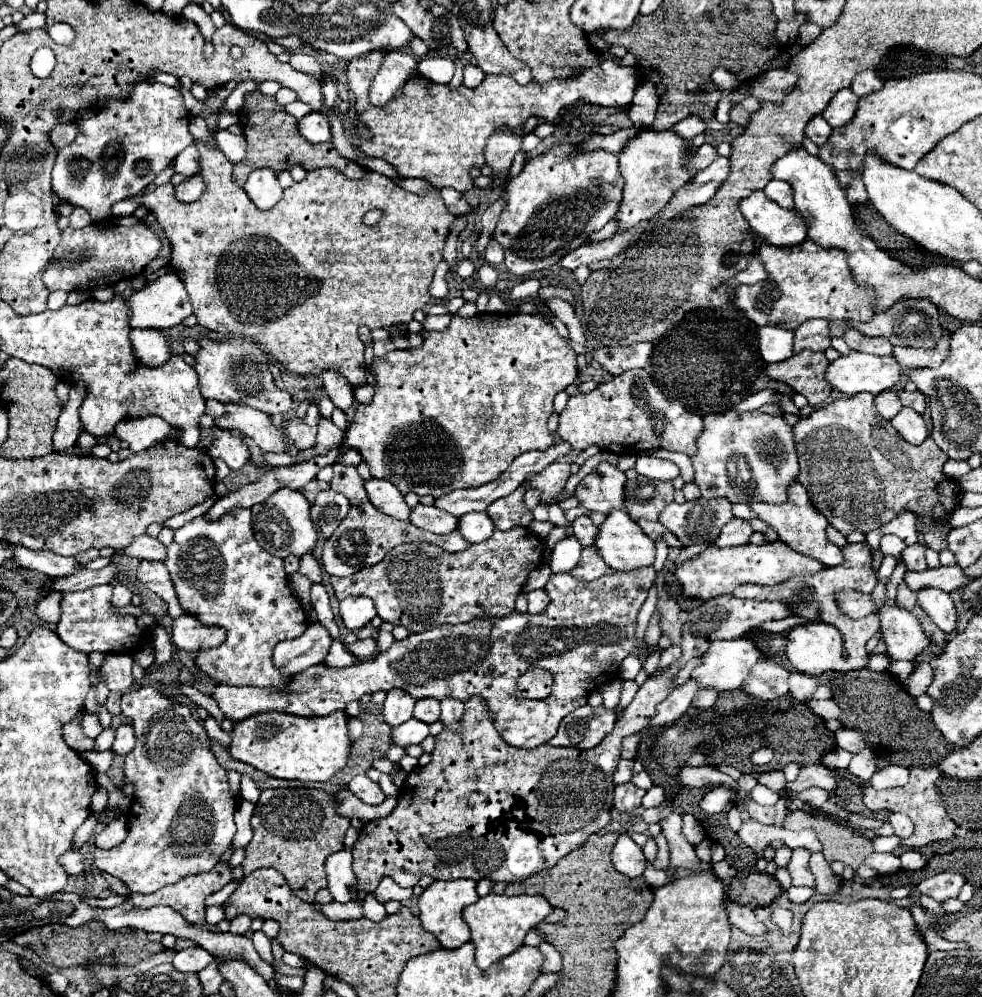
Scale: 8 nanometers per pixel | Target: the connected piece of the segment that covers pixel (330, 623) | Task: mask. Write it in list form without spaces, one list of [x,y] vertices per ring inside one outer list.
[[[312,583],[310,589],[311,604],[318,621],[330,631],[331,637],[340,637],[340,629],[334,621],[334,615],[330,607],[330,596],[322,583]]]

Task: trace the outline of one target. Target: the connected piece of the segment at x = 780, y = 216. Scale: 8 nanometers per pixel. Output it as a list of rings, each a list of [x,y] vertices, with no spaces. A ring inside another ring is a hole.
[[[756,191],[740,201],[740,213],[750,227],[772,245],[786,247],[806,239],[806,229],[800,219],[792,211],[776,205],[762,191]]]

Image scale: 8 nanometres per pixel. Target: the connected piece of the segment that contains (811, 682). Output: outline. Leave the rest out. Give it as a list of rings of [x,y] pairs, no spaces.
[[[806,673],[790,675],[790,693],[794,699],[798,699],[802,703],[808,703],[812,699],[816,687],[818,687],[818,681],[812,675],[806,675]]]

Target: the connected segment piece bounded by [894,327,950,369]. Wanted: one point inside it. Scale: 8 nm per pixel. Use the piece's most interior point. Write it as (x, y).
(910, 357)

